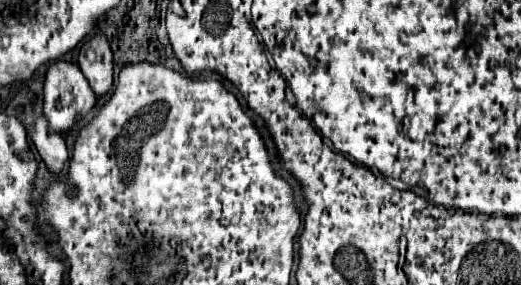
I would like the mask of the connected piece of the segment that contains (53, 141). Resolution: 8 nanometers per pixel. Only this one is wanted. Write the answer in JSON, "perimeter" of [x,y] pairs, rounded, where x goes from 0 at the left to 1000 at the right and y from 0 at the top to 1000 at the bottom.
{"perimeter":[[[77,407],[69,421],[61,491],[65,491],[69,526],[73,526],[77,554],[84,561],[88,589],[104,611],[115,611],[115,596],[131,568],[131,519],[127,519],[127,498],[115,470],[96,470],[92,463],[92,435],[88,435],[84,407]]]}

